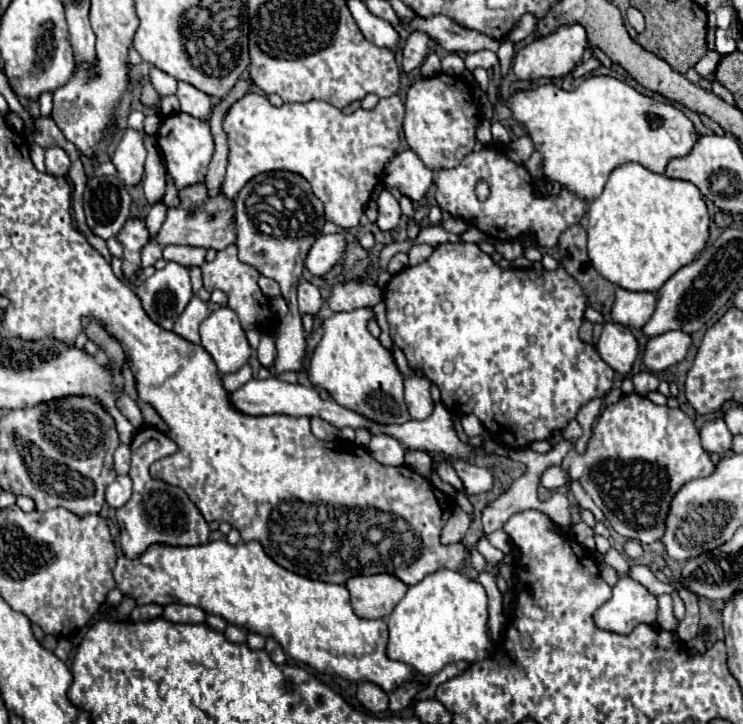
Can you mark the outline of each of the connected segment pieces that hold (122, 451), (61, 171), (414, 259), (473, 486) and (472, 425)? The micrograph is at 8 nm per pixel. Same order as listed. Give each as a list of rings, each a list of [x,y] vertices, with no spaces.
[[[120,444],[118,450],[114,452],[114,468],[118,474],[128,474],[130,470],[130,446],[126,444]]]
[[[60,146],[46,148],[46,170],[48,170],[48,174],[66,176],[68,166],[70,166],[70,158]]]
[[[414,244],[410,250],[408,250],[408,266],[416,266],[420,262],[424,262],[430,254],[432,254],[432,246],[430,244]]]
[[[450,460],[458,472],[458,478],[464,484],[464,494],[466,496],[476,496],[482,492],[490,492],[494,486],[494,470],[492,468],[480,468],[472,466],[460,460]]]
[[[466,414],[466,416],[462,416],[460,422],[462,422],[462,428],[464,428],[464,432],[466,432],[468,436],[480,436],[480,434],[484,432],[482,422],[480,422],[474,414]]]

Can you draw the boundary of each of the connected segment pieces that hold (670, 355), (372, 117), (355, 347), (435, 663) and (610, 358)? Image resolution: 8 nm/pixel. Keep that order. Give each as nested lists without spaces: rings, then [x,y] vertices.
[[[678,330],[664,332],[664,334],[656,336],[656,340],[650,340],[646,344],[644,364],[650,370],[664,370],[672,364],[682,362],[686,358],[690,346],[692,346],[690,334],[678,332]]]
[[[246,94],[238,100],[224,120],[224,130],[228,134],[230,156],[228,156],[228,174],[224,176],[224,194],[228,198],[236,198],[242,186],[254,178],[256,174],[270,170],[288,170],[306,178],[312,186],[314,196],[324,204],[326,220],[336,226],[350,230],[356,228],[360,216],[370,202],[372,188],[382,180],[386,162],[396,154],[400,146],[400,128],[404,120],[405,105],[398,94],[380,98],[380,102],[372,110],[358,108],[352,114],[344,114],[336,106],[324,100],[310,100],[304,104],[282,104],[280,108],[272,106],[264,94]]]
[[[360,308],[352,312],[338,312],[324,320],[324,334],[310,360],[308,376],[314,386],[328,390],[340,406],[378,424],[404,424],[412,420],[404,402],[404,376],[392,354],[368,332],[366,324],[370,318],[372,308]]]
[[[442,568],[408,588],[406,596],[386,618],[386,656],[400,660],[424,676],[438,674],[450,662],[478,662],[488,658],[488,608],[486,590],[468,576]]]
[[[608,322],[604,324],[598,352],[606,364],[610,364],[620,374],[630,374],[634,360],[638,358],[638,340],[628,326]]]

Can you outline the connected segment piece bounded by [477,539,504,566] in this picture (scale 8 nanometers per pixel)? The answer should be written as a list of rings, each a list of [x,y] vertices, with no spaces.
[[[480,539],[477,544],[478,551],[493,566],[497,565],[504,557],[504,554],[489,543],[486,539]]]

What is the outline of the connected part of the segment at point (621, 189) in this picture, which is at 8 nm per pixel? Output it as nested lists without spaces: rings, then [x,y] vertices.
[[[640,164],[616,168],[604,192],[588,208],[588,256],[594,268],[624,290],[658,292],[682,266],[690,264],[708,242],[710,216],[700,190],[686,180],[672,180]]]

